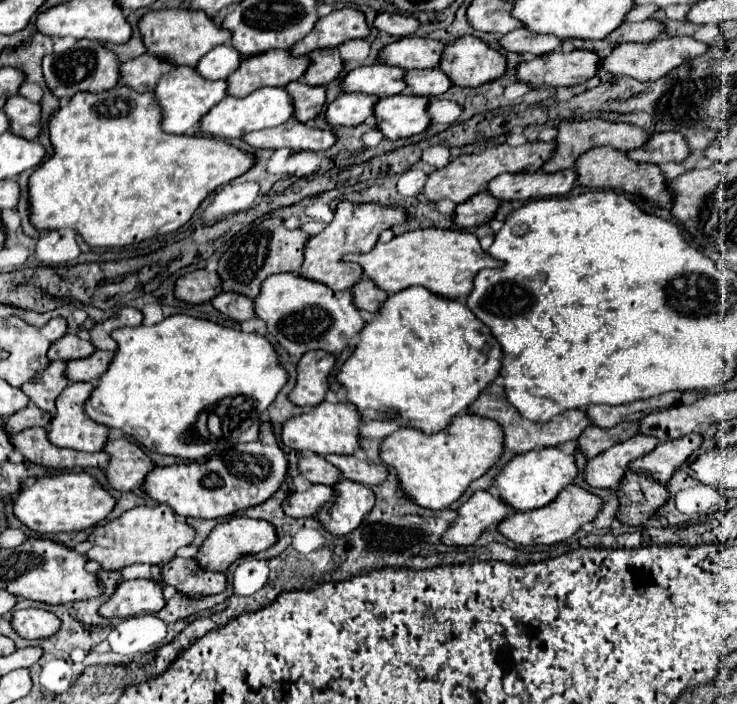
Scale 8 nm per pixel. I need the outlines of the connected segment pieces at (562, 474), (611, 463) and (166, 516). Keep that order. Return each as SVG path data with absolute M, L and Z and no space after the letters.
M540 448L526 454L514 456L492 480L492 486L498 490L500 500L514 508L516 512L528 512L550 504L564 486L568 486L578 476L574 466L574 456L564 454L560 448Z
M632 436L620 444L614 444L596 458L588 460L584 468L586 484L592 488L616 488L628 470L628 462L644 456L644 452L652 452L656 446L658 440L652 436Z
M168 504L156 506L136 506L124 512L120 518L98 526L88 542L92 548L86 552L88 560L96 560L102 570L122 570L124 566L142 562L142 564L160 564L170 562L174 552L182 546L188 546L194 540L194 530L180 520Z

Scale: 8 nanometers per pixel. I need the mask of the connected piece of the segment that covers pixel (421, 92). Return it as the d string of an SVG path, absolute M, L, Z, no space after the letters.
M440 68L416 70L416 72L408 70L408 72L406 72L406 82L408 82L406 92L418 94L418 96L444 94L446 90L450 90L450 88L454 86L452 78L446 76L446 72L442 72Z

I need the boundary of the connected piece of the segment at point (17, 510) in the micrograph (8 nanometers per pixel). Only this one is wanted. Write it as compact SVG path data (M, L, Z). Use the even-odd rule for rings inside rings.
M60 472L38 478L32 486L20 488L18 496L12 500L14 516L32 532L38 534L58 534L58 532L74 532L96 526L104 520L116 500L86 472Z

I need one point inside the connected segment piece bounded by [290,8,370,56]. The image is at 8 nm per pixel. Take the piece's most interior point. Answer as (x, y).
(341, 25)

